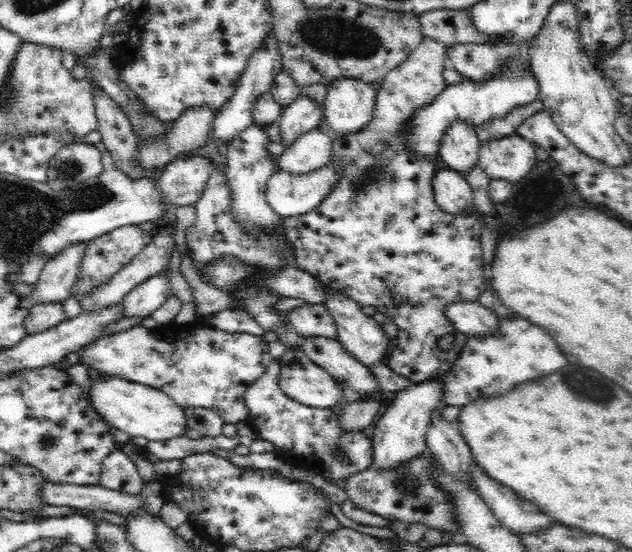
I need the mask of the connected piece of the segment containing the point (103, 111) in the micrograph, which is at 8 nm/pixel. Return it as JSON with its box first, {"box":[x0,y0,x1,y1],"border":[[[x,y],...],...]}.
{"box":[87,76,145,180],"border":[[[91,76],[87,78],[92,85],[97,129],[101,134],[101,141],[110,151],[115,168],[134,180],[144,177],[145,172],[137,166],[138,159],[134,159],[134,156],[138,156],[138,147],[131,122],[110,95],[97,86]]]}

